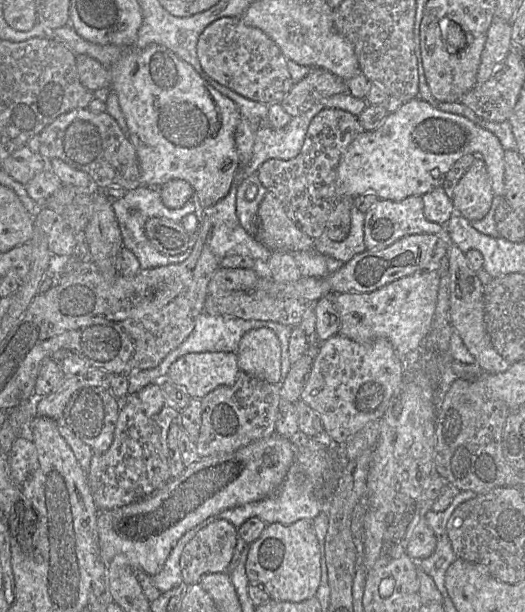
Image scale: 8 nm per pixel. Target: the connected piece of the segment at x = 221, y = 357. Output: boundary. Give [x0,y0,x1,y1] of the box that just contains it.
[165,352,240,399]

